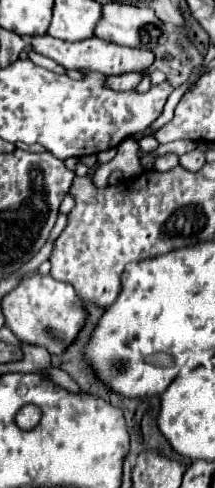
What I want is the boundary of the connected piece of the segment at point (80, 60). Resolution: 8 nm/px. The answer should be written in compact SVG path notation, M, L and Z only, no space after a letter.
M41 35L41 37L33 37L31 45L33 45L33 49L37 53L41 53L41 55L53 59L53 61L57 61L65 69L75 69L75 71L81 71L81 73L103 73L103 75L123 75L123 73L131 73L131 71L143 73L155 61L155 53L153 51L115 45L115 43L103 41L99 37L83 39L79 43L67 43L67 41L55 39L51 35Z

